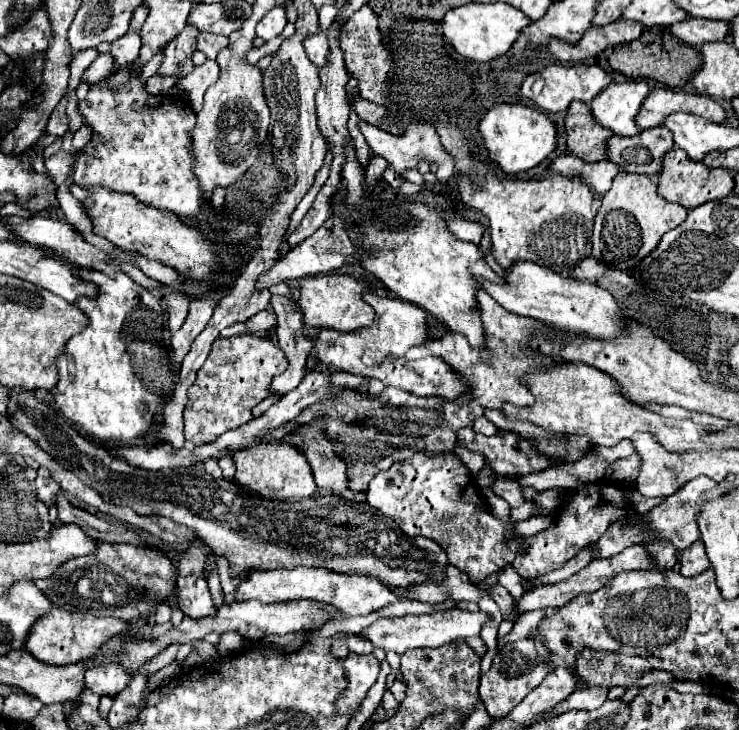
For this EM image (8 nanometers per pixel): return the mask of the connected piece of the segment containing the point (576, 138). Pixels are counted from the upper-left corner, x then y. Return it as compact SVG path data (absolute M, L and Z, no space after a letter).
M572 102L564 118L564 128L570 154L584 162L600 162L606 158L606 138L612 136L612 132L592 122L588 104Z

